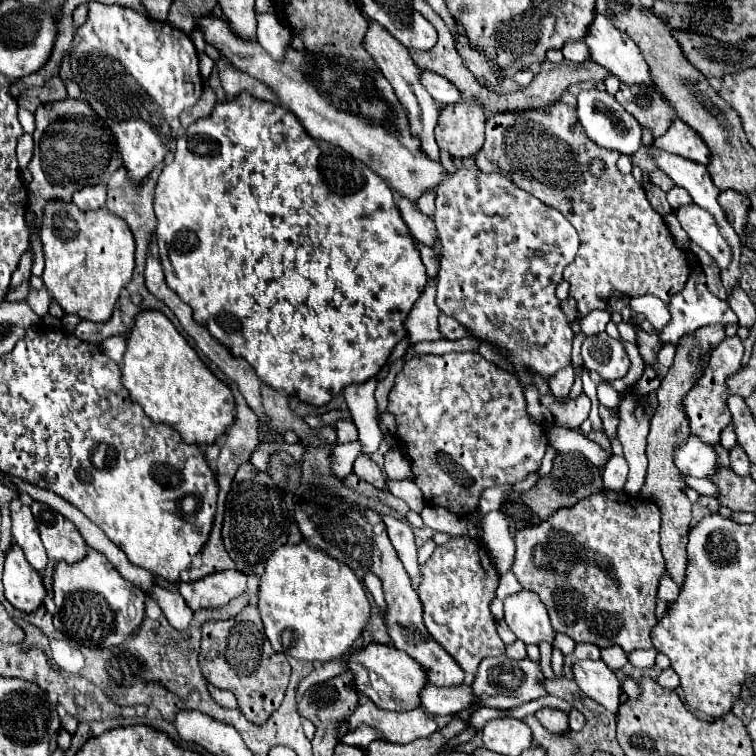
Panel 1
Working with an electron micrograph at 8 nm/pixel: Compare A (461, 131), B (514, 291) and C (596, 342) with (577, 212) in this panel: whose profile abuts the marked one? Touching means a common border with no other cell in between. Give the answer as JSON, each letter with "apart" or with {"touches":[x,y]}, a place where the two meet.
{"A":{"touches":[483,135]},"B":{"touches":[544,204]},"C":"apart"}

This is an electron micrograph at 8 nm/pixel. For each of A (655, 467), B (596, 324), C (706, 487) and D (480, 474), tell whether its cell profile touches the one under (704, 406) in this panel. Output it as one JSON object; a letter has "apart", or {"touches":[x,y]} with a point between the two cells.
{"A":{"touches":[694,383]},"B":"apart","C":"apart","D":"apart"}

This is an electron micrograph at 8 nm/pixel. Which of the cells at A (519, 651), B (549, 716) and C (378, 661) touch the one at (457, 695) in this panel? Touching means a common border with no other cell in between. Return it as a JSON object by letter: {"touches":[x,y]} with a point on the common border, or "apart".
{"A":"apart","B":"apart","C":{"touches":[419,693]}}

